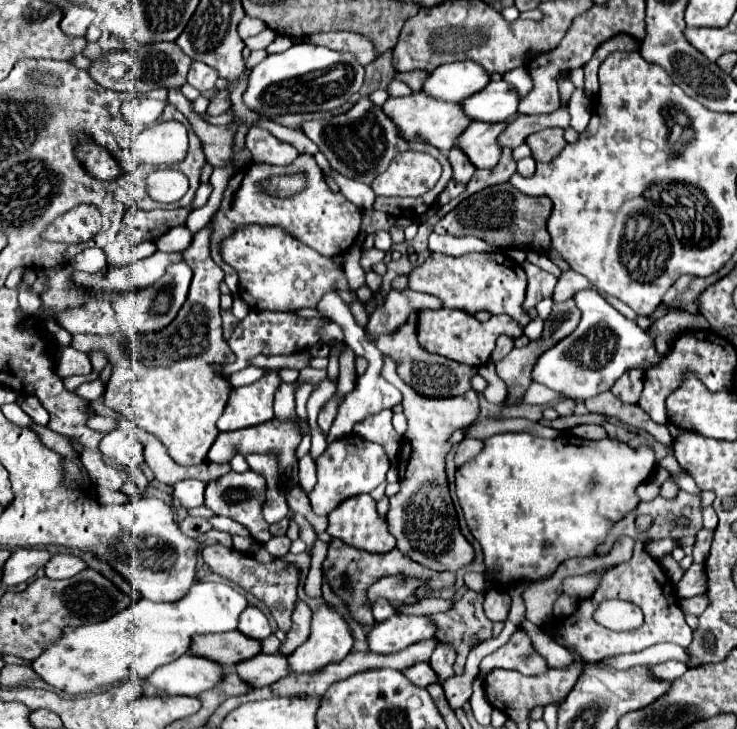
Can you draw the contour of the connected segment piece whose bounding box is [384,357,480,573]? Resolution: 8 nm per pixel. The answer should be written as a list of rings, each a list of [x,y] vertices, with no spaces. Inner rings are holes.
[[[386,357],[384,379],[388,379],[402,393],[402,407],[408,419],[408,431],[404,433],[406,445],[400,449],[400,491],[390,497],[390,509],[386,515],[390,533],[396,537],[396,547],[412,561],[434,571],[458,571],[474,561],[474,549],[460,533],[456,511],[448,493],[448,481],[444,473],[444,459],[450,451],[446,439],[460,427],[468,427],[480,415],[480,403],[476,391],[466,391],[458,397],[424,397],[406,385],[398,373],[396,363]]]

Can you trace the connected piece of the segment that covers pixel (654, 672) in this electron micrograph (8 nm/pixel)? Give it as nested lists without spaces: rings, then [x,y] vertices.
[[[672,660],[662,664],[650,665],[649,669],[652,679],[660,679],[660,681],[666,681],[666,683],[672,683],[674,679],[678,679],[682,673],[685,673],[688,667],[682,662]]]

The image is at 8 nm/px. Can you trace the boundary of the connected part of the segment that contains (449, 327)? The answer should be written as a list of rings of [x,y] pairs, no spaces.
[[[424,309],[418,317],[418,341],[426,351],[444,355],[448,359],[454,359],[458,363],[466,363],[472,367],[480,367],[490,359],[490,353],[496,347],[496,339],[500,335],[508,335],[512,339],[518,339],[524,335],[524,329],[520,323],[508,315],[492,315],[488,321],[478,321],[476,317],[464,313],[464,311],[452,311],[452,309]]]

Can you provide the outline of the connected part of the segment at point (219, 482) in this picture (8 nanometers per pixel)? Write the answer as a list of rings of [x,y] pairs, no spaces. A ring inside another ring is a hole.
[[[224,475],[220,479],[214,479],[206,485],[206,493],[204,493],[204,505],[208,509],[212,509],[216,515],[222,517],[230,517],[234,521],[238,521],[240,525],[244,525],[250,535],[264,543],[270,539],[270,531],[268,531],[268,523],[262,517],[262,501],[264,501],[264,479],[260,475],[250,475],[250,477],[234,477],[234,475]]]

